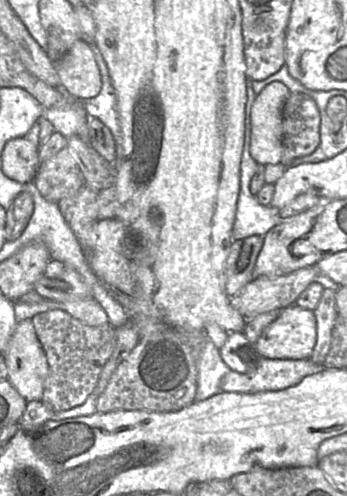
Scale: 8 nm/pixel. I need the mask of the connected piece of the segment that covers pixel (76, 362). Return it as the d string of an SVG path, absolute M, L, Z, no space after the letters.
M60 309L39 313L32 322L49 366L42 400L56 411L81 405L94 393L100 374L113 352L116 327L110 324L88 326Z

